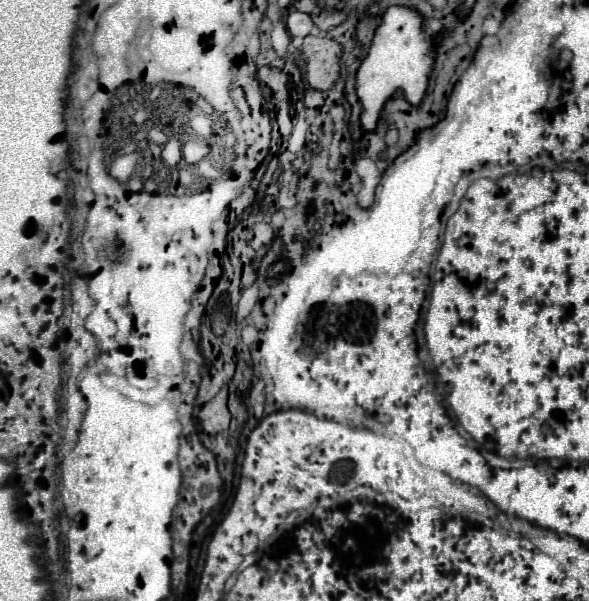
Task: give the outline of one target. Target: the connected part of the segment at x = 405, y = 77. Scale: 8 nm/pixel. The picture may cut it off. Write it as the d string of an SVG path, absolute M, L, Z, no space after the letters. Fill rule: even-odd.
M391 6L381 20L381 26L375 32L369 54L361 62L357 72L357 96L363 106L361 126L363 130L373 130L379 118L379 112L395 90L403 90L411 104L419 104L425 96L429 72L433 66L433 40L423 40L421 16L415 10L403 6Z

